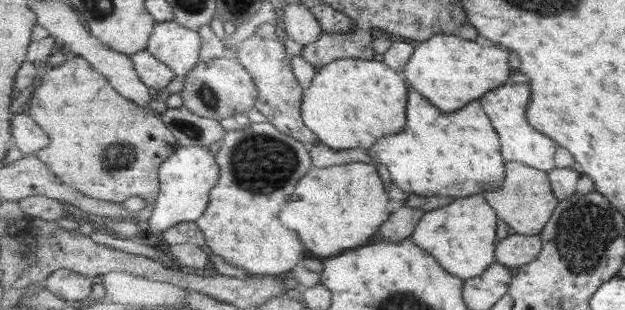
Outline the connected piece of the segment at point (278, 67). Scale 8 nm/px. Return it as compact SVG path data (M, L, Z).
M252 34L238 46L237 60L251 73L259 96L255 108L262 113L281 133L298 139L307 146L318 145L318 137L312 133L303 121L303 97L305 89L300 85L294 73L291 56L286 53L286 47L277 39L263 38Z

